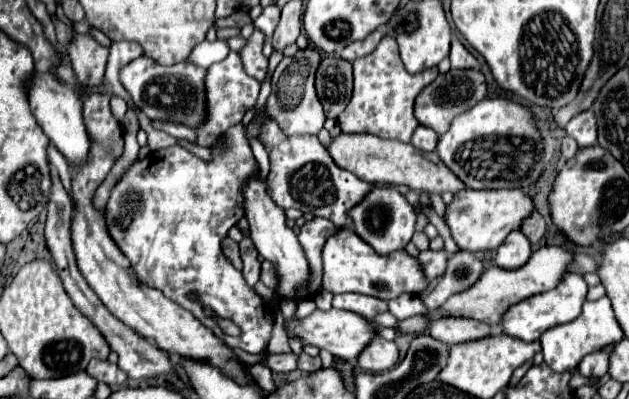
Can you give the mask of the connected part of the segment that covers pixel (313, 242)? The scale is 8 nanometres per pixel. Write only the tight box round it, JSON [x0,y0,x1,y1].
[298,217,336,291]

